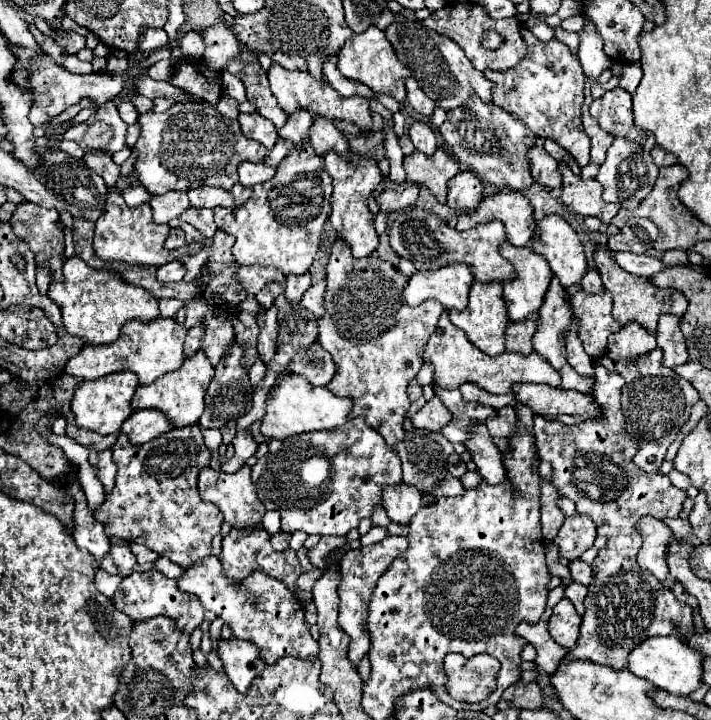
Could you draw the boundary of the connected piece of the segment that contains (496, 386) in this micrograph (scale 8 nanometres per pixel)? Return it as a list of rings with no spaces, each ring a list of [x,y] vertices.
[[[447,313],[441,315],[439,325],[431,339],[425,345],[425,355],[423,361],[431,361],[435,369],[435,383],[443,389],[457,389],[463,383],[477,383],[485,391],[491,391],[495,395],[499,393],[509,393],[513,391],[515,383],[545,383],[551,387],[561,385],[561,375],[535,351],[529,355],[519,355],[519,353],[501,353],[497,357],[489,357],[483,351],[479,351],[471,341],[459,331]]]

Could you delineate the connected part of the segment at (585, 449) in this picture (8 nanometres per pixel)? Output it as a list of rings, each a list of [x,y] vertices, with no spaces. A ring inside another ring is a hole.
[[[593,363],[593,367],[597,373],[593,397],[603,409],[601,419],[563,425],[535,415],[533,433],[539,457],[553,465],[555,489],[563,497],[569,497],[579,513],[589,515],[597,525],[597,533],[609,539],[591,565],[593,583],[587,587],[581,635],[565,659],[585,659],[613,669],[627,669],[627,655],[635,643],[641,643],[649,635],[679,637],[681,633],[693,631],[691,607],[679,603],[669,587],[661,585],[655,575],[637,565],[641,539],[639,531],[635,531],[635,523],[643,515],[657,519],[677,517],[687,495],[683,489],[673,487],[667,475],[659,471],[645,473],[633,463],[639,441],[627,433],[621,413],[621,387],[625,379],[615,371],[607,371],[603,365]],[[673,623],[679,623],[681,633]]]

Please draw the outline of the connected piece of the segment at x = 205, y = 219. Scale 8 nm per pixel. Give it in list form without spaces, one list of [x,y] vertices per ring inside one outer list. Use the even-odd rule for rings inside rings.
[[[189,207],[187,211],[181,213],[179,219],[189,223],[189,225],[193,225],[207,239],[211,239],[215,235],[215,231],[217,231],[215,221],[213,221],[213,209],[195,209],[195,207]]]

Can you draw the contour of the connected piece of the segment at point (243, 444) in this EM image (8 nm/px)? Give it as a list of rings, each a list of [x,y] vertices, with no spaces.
[[[237,431],[237,435],[235,435],[235,439],[233,439],[231,445],[235,447],[235,455],[231,459],[227,459],[227,461],[221,463],[221,471],[225,471],[225,473],[239,471],[239,467],[243,467],[245,461],[251,455],[255,455],[255,451],[257,451],[257,443],[253,441],[251,431]]]

